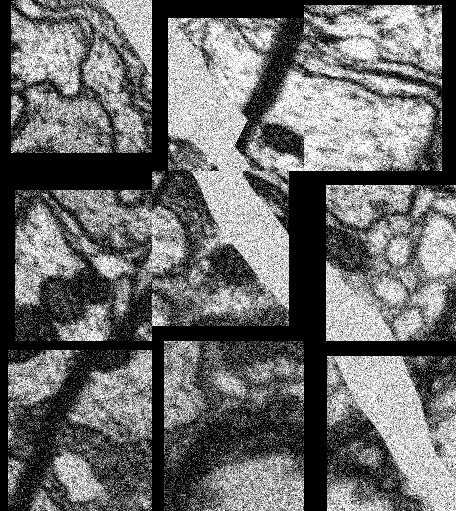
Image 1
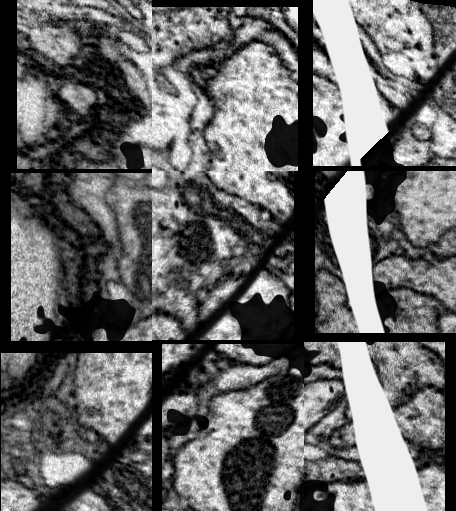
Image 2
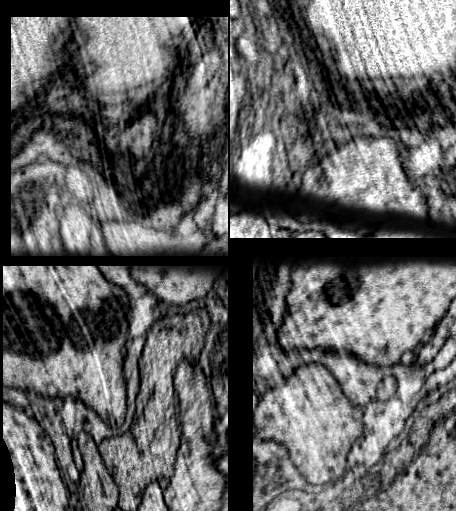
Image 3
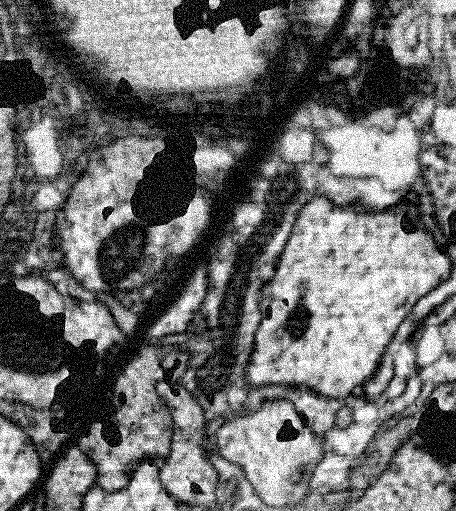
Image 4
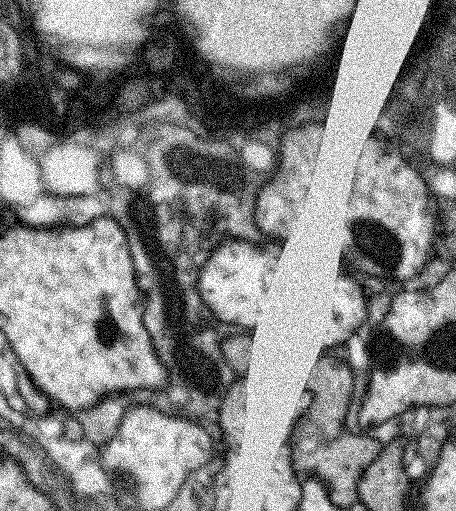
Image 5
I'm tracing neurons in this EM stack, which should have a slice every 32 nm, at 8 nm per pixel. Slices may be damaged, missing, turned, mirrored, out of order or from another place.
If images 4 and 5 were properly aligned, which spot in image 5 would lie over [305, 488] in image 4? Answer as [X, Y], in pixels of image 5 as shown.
[119, 494]

